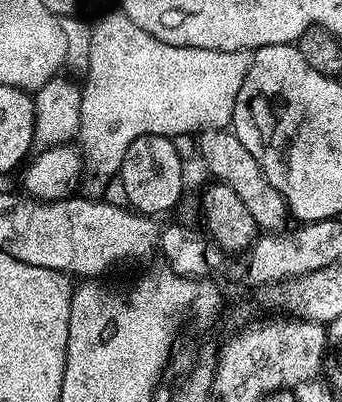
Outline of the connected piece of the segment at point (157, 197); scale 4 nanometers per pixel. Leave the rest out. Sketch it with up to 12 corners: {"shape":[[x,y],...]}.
{"shape":[[138,136],[119,166],[128,205],[165,214],[183,196],[170,136]]}

